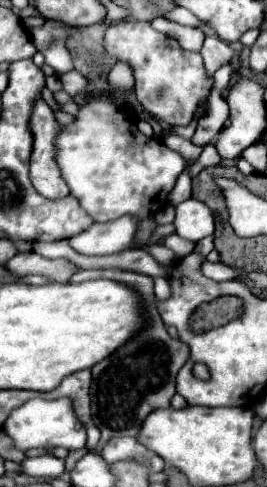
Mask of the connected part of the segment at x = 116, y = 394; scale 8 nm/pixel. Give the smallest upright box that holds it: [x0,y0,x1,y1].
[72,268,190,454]

